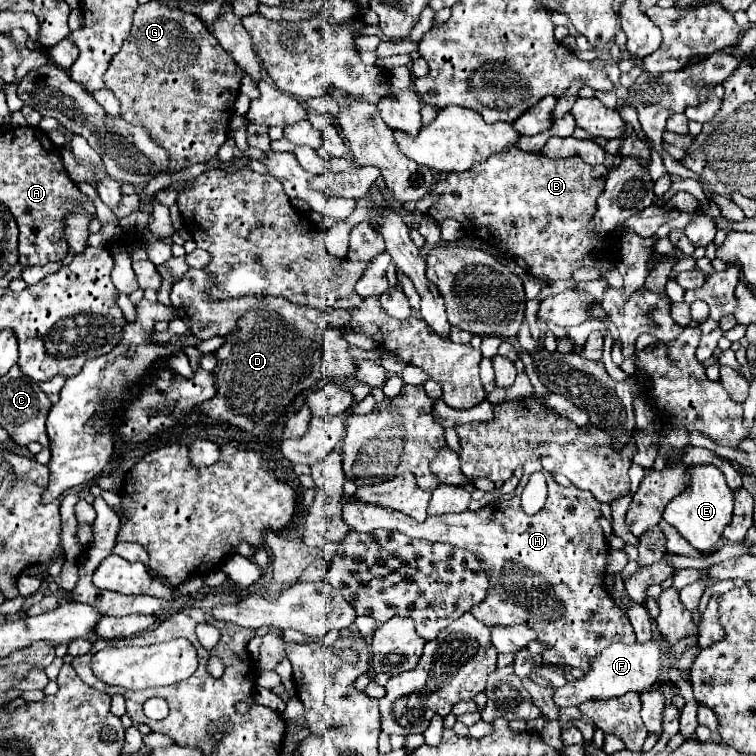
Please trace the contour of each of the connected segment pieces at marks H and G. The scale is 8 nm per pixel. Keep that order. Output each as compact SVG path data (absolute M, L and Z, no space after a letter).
M528 463L524 467L524 475L512 499L494 501L478 511L436 515L428 517L424 523L416 523L400 511L346 499L342 503L342 519L350 529L364 533L374 529L396 529L408 537L450 543L472 551L490 579L488 597L472 609L472 615L488 627L528 625L536 631L538 641L548 645L542 653L544 661L586 671L604 647L618 641L636 640L628 617L624 617L614 599L602 589L610 551L600 527L602 503L598 503L590 491L562 487L550 473L544 473L548 481L546 505L536 515L526 515L520 507L520 493L532 471L542 471L540 463Z
M148 1L146 5L138 7L134 13L134 27L104 75L106 87L120 101L122 119L132 125L146 127L150 137L168 151L170 159L174 159L178 167L210 161L226 143L242 77L244 75L240 67L234 63L234 59L230 59L230 55L220 47L220 43L198 17L178 9L168 9L158 1Z

